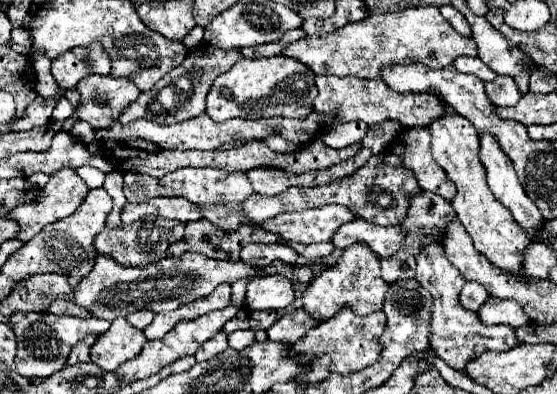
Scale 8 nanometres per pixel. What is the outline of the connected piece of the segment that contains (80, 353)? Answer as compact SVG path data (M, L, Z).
M87 335L87 337L83 337L83 339L75 345L75 349L71 349L71 355L69 355L69 361L67 361L67 363L75 365L75 363L79 363L79 359L89 359L89 349L91 349L93 343L97 341L97 337L99 337L99 335Z

